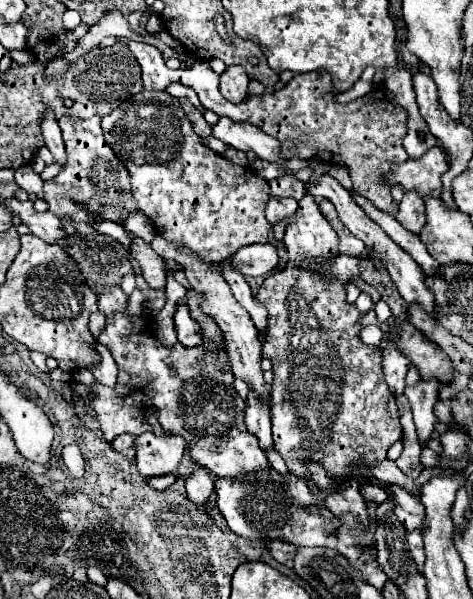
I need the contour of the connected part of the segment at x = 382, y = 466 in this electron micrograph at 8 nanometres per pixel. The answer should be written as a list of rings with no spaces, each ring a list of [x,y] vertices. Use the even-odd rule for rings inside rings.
[[[383,459],[379,463],[379,467],[373,467],[369,471],[369,479],[377,479],[381,483],[401,483],[405,487],[413,487],[415,491],[419,491],[419,487],[415,485],[413,479],[409,479],[407,475],[401,475],[401,469],[395,465],[395,461],[389,461],[389,459]]]

